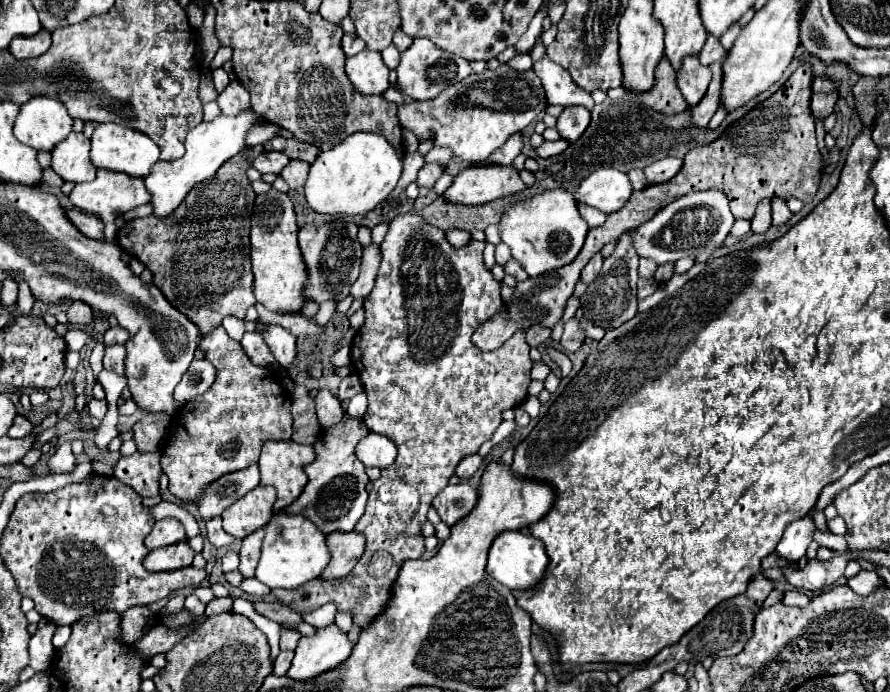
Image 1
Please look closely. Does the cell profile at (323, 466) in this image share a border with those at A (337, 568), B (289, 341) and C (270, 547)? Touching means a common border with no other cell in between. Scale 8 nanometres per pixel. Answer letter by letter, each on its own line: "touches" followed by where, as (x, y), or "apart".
A: touches (339, 531)
B: apart
C: touches (307, 519)

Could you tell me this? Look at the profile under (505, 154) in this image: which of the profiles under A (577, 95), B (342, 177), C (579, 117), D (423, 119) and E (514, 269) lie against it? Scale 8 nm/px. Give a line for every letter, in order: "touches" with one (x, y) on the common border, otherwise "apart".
A: apart
B: apart
C: apart
D: touches (497, 149)
E: apart

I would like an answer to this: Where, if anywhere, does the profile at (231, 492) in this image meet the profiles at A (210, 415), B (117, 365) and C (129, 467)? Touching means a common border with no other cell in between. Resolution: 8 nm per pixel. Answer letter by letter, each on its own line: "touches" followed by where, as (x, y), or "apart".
A: touches (221, 476)
B: apart
C: apart

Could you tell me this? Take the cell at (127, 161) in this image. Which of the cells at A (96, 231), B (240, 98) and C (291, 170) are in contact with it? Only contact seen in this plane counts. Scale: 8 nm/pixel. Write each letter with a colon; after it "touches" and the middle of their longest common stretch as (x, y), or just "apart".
A: apart
B: apart
C: apart

